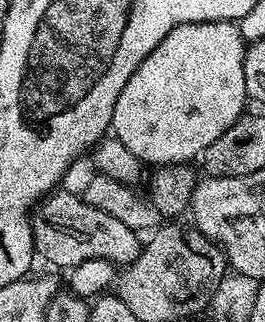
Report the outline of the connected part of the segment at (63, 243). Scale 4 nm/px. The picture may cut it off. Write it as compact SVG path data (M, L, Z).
M53 191L35 205L31 213L32 243L52 264L63 270L71 270L87 260L108 260L117 266L127 266L138 258L142 247L137 229L118 222L110 214L90 206L79 195L72 192Z

